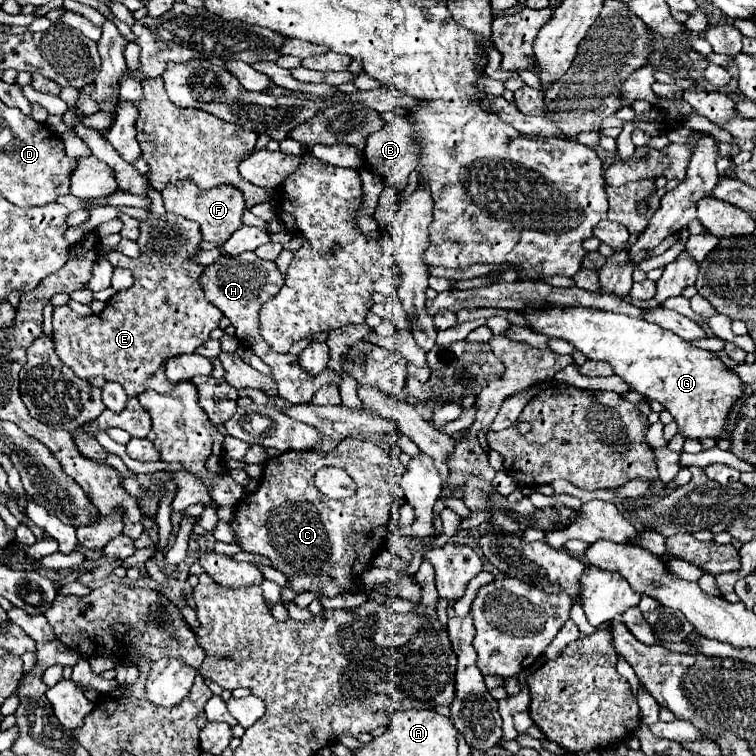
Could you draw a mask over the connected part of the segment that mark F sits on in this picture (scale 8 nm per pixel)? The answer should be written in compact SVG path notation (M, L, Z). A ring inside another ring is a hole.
M176 182L174 186L164 188L162 200L164 200L166 212L172 212L172 214L181 215L188 220L198 222L202 240L218 242L218 244L226 242L230 238L230 234L242 226L242 210L246 208L244 198L240 196L240 190L236 190L232 186L202 190L202 188L194 186L192 182ZM178 188L192 188L192 190L186 192L186 190L178 190Z

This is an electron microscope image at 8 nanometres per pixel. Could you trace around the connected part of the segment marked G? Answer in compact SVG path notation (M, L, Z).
M548 308L548 310L528 310L528 322L532 330L548 334L552 338L564 338L570 344L576 346L576 350L584 352L586 358L590 360L604 360L612 364L614 374L618 374L624 382L628 382L630 390L656 400L666 406L666 410L674 416L674 422L678 424L678 434L684 438L694 438L694 440L704 440L704 438L714 438L718 440L726 428L728 414L732 406L736 404L738 398L744 396L744 382L740 376L732 370L726 368L726 364L710 350L702 350L692 346L690 342L684 342L678 338L674 332L664 330L648 320L636 320L630 316L622 314L612 314L604 310L592 310L592 308Z

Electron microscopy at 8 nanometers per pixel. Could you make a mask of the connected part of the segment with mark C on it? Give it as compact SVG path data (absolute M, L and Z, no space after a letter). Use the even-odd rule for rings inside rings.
M344 438L344 440L338 444L338 450L334 450L334 452L322 452L322 454L320 454L320 452L312 452L312 450L300 450L300 452L292 450L292 452L288 452L288 454L280 454L280 456L276 456L276 458L270 458L270 460L264 464L264 474L262 474L262 480L260 480L260 484L258 484L258 490L246 494L246 496L236 504L234 518L232 518L230 526L232 526L234 534L236 534L238 546L240 546L244 552L260 554L260 556L268 558L268 560L270 560L270 566L276 568L276 570L280 570L280 572L286 576L288 588L294 590L296 594L300 594L300 592L318 592L322 598L334 598L334 596L344 594L344 592L356 592L356 590L362 590L362 574L372 568L372 558L376 556L376 552L380 552L380 550L386 546L386 538L388 538L390 532L388 532L386 520L382 520L382 516L390 510L390 504L392 504L394 496L400 494L400 490L402 490L402 488L400 488L400 478L404 476L404 470L406 470L406 468L404 468L400 462L396 462L388 452L384 452L380 446L376 446L376 444L368 442L368 440ZM328 464L340 466L340 468L344 468L344 470L350 474L350 478L356 482L356 494L354 494L354 496L344 498L344 500L330 500L330 498L326 498L324 494L318 492L318 488L314 486L314 480L312 480L312 478L314 478L314 472L316 472L318 468L322 468L322 466L328 466Z

